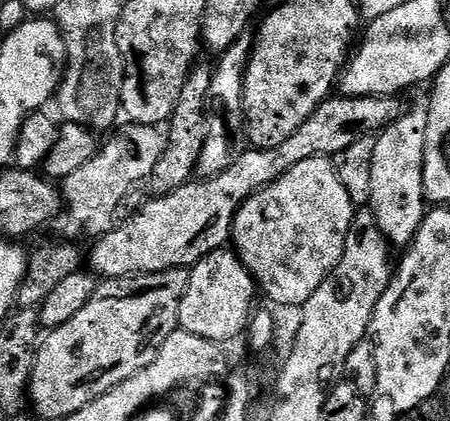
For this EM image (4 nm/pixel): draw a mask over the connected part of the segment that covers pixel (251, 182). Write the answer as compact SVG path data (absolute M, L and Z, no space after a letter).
M332 95L321 102L317 111L313 111L313 115L309 115L309 119L305 119L305 123L301 123L301 127L297 127L297 131L293 131L293 135L289 135L285 143L277 143L277 147L268 149L247 147L244 153L242 150L236 156L235 162L229 168L218 173L216 177L192 179L188 185L177 187L177 191L169 195L144 200L143 206L132 217L125 219L125 223L121 223L116 229L109 231L92 244L95 246L92 247L91 253L89 249L90 272L100 278L110 279L134 277L137 273L160 273L166 269L187 269L195 265L205 255L224 248L231 241L231 228L237 211L256 191L272 185L274 181L281 179L281 175L285 175L290 169L297 167L297 163L305 159L334 158L335 154L349 147L349 143L355 140L357 135L366 134L368 131L378 131L390 125L397 113L393 102L391 97Z

